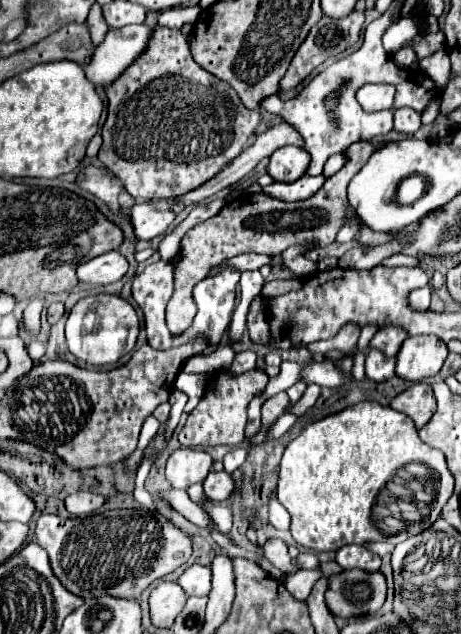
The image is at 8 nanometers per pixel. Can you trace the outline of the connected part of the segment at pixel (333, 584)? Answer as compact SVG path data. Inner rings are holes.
M345 570L329 576L325 604L337 618L373 616L385 602L387 582L381 572Z

